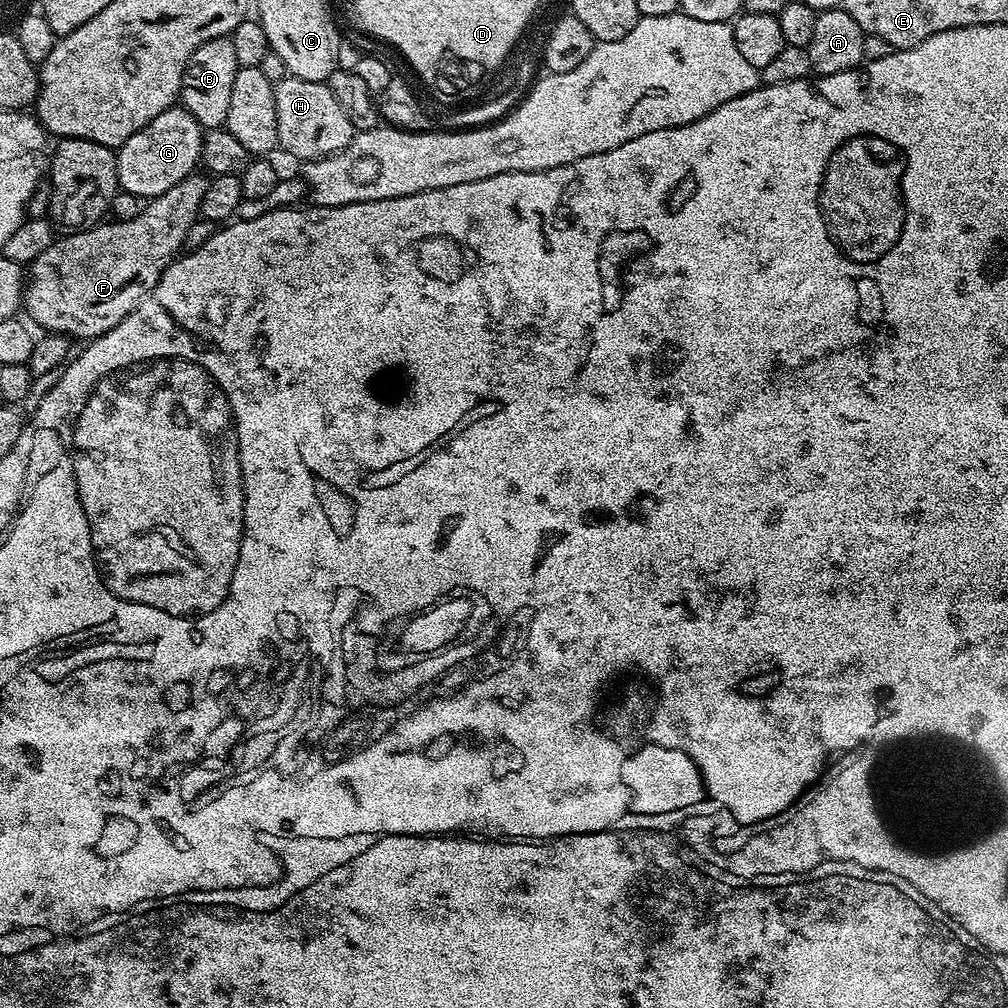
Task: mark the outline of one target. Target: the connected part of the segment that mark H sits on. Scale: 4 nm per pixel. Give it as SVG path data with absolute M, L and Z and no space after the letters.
M285 75L284 79L274 84L274 110L278 110L278 145L290 155L297 156L300 162L320 160L342 150L352 141L354 129L350 118L346 118L346 110L338 106L338 98L334 98L327 83L306 82L297 76Z

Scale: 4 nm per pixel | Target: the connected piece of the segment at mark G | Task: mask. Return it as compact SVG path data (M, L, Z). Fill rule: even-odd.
M183 106L162 110L142 130L130 134L116 152L116 182L121 192L137 198L155 198L166 194L170 186L178 186L197 171L204 155L205 129Z

